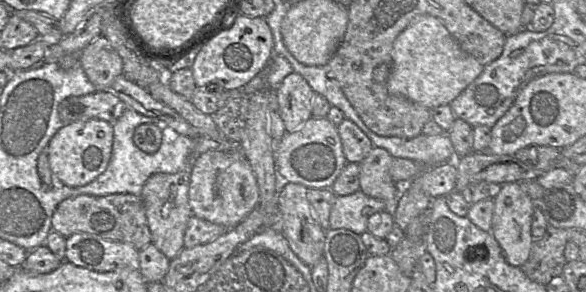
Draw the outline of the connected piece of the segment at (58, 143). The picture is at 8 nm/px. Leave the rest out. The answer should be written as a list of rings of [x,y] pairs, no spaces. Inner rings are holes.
[[[102,119],[79,120],[61,127],[46,147],[49,166],[55,179],[69,187],[81,187],[95,180],[109,164],[113,138],[112,123]]]

